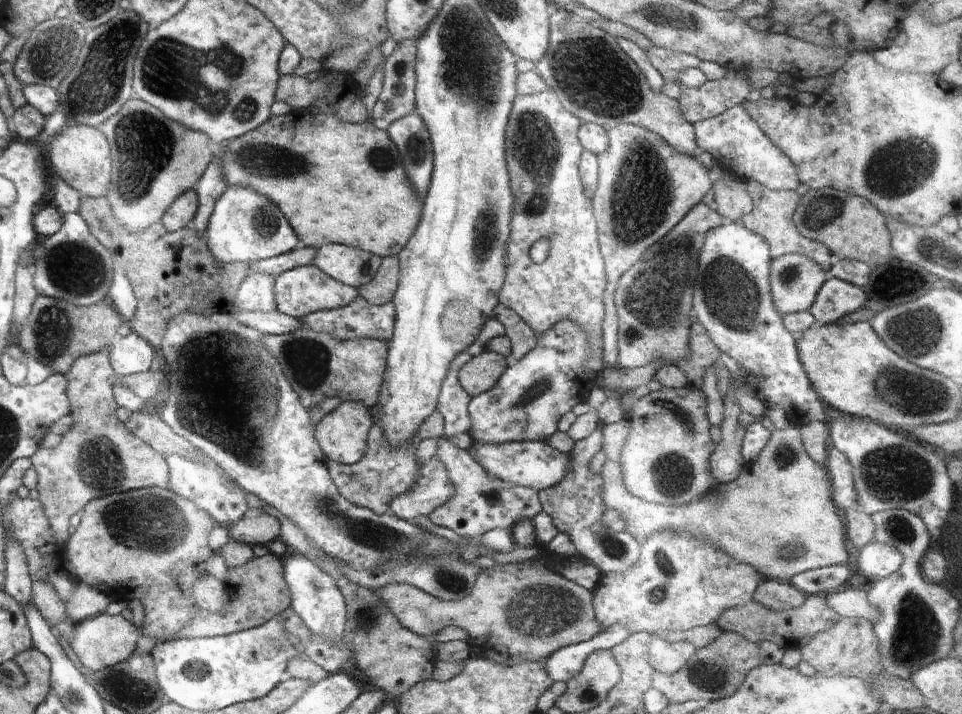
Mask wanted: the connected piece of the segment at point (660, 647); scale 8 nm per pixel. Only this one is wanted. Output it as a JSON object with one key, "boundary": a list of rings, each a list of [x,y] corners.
{"boundary":[[[650,636],[648,662],[656,672],[674,674],[686,664],[694,652],[696,652],[696,648],[690,640],[670,644],[670,642],[664,642],[656,636]]]}

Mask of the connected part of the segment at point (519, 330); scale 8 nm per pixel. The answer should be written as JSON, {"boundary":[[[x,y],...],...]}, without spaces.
{"boundary":[[[498,303],[498,306],[494,308],[493,317],[502,323],[505,334],[510,339],[512,360],[520,360],[536,346],[537,338],[534,331],[514,310],[510,310],[503,304]]]}

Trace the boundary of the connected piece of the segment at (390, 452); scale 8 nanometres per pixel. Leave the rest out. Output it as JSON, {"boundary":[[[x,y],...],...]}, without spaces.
{"boundary":[[[373,422],[368,434],[367,449],[362,460],[353,465],[328,460],[329,475],[342,498],[349,500],[350,504],[370,509],[379,515],[390,515],[392,514],[390,500],[406,494],[411,488],[414,488],[414,482],[418,480],[417,442],[394,448],[386,440],[382,426],[378,422]]]}

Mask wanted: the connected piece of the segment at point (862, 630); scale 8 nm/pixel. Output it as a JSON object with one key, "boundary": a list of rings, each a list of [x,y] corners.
{"boundary":[[[844,618],[832,626],[832,630],[820,632],[808,644],[800,646],[800,654],[814,670],[818,670],[818,674],[858,674],[858,678],[874,678],[874,674],[878,674],[878,639],[868,620]]]}

